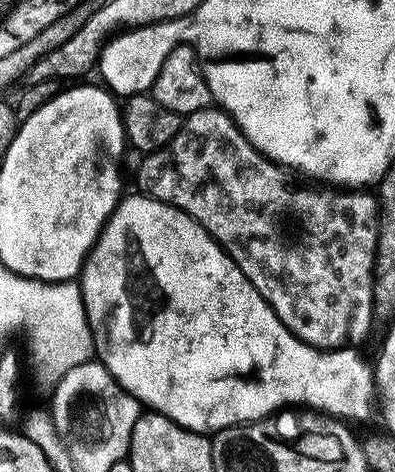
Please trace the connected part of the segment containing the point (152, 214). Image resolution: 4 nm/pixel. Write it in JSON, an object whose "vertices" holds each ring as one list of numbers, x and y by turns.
{"vertices":[[146,195,138,196,124,196,115,206,106,225,99,232,94,247,88,253,87,260,83,263,81,274,83,306,87,312,91,338,95,340,95,353,126,393,133,394,140,406,165,415,178,425,204,435,214,435,220,429,228,429,231,425,245,425,270,418,276,411,283,411,279,409,285,408,286,405,312,405,313,408,324,409,335,417,352,417,355,421,363,421,370,415,371,400,376,400,377,392,372,377,372,366,368,362,366,365,351,347,324,351,307,345,300,337,295,337,283,326,281,319,277,319,273,307,269,307,269,303,259,294,257,287,253,287,253,283,245,279,241,267,237,267,234,259,188,213,164,201]]}

